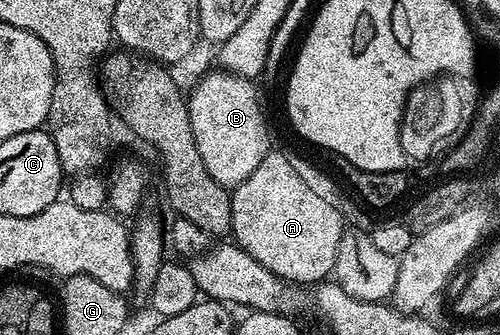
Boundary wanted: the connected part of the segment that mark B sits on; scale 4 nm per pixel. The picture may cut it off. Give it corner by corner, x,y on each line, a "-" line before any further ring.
218,71
203,77
199,86
189,93
187,110
191,116
197,151
217,183
234,187
249,179
257,171
261,159
272,152
271,137
267,134
267,121
263,118
263,105
259,102
256,82
237,73

